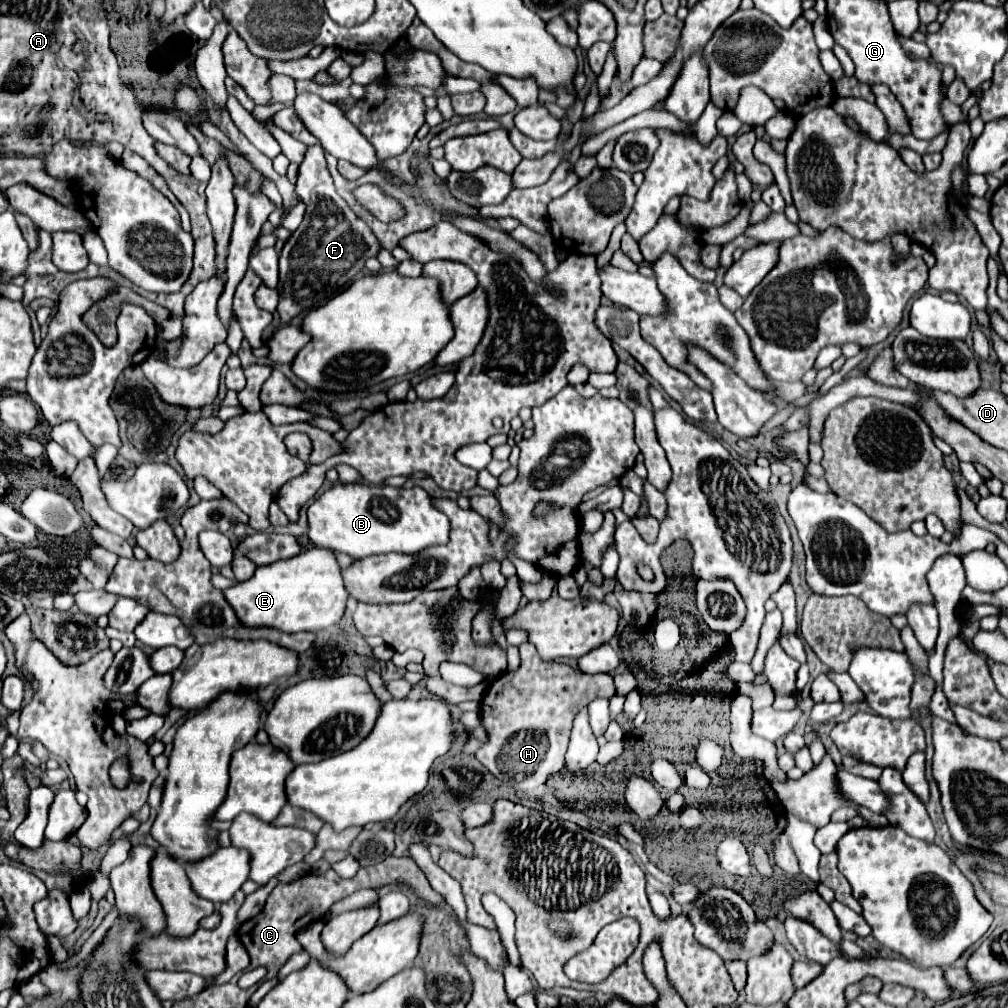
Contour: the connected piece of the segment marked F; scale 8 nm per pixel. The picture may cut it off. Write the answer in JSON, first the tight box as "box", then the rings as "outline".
{"box":[278,146,382,326],"outline":[[[308,146],[308,154],[300,164],[296,194],[308,206],[308,210],[298,230],[292,232],[280,252],[278,314],[282,318],[282,326],[294,316],[312,310],[342,292],[346,284],[352,282],[364,268],[364,262],[378,256],[382,250],[374,232],[336,194],[332,176],[326,168],[324,150],[320,146]]]}

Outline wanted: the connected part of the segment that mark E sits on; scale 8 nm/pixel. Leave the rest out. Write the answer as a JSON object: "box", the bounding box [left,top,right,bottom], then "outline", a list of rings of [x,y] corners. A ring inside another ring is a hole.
{"box":[222,548,346,632],"outline":[[[310,548],[296,558],[260,566],[246,582],[222,590],[240,624],[246,628],[276,628],[280,632],[320,632],[340,622],[346,606],[346,590],[340,576],[340,566],[332,550]],[[316,594],[316,596],[312,596]],[[346,594],[346,596],[334,596]]]}

